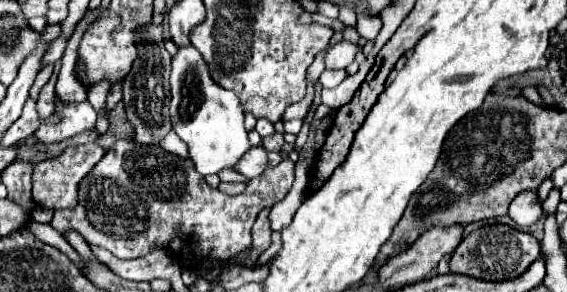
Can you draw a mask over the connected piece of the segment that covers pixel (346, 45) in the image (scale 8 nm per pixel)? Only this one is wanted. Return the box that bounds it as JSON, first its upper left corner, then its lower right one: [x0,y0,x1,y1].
[324,41,358,69]

